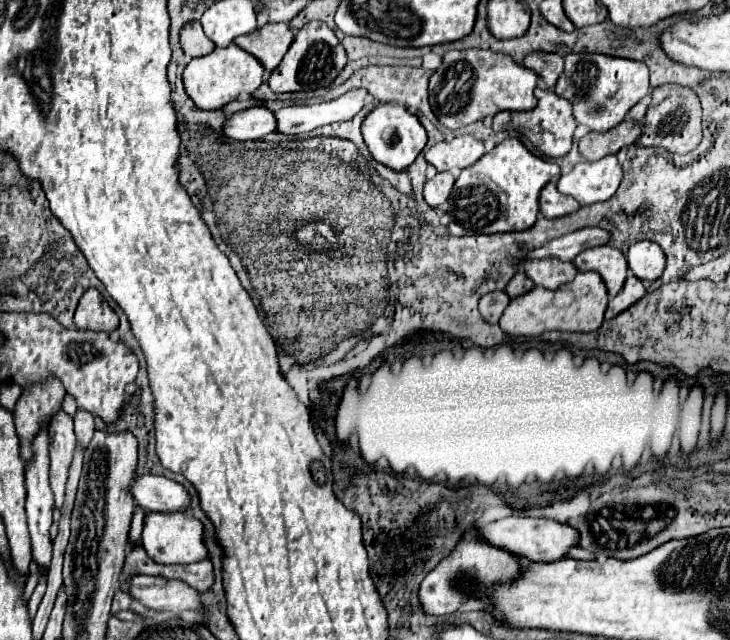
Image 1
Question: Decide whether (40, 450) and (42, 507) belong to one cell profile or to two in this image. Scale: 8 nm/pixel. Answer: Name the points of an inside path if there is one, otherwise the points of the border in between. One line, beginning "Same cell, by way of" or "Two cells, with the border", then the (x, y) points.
Same cell, by way of (46, 490)

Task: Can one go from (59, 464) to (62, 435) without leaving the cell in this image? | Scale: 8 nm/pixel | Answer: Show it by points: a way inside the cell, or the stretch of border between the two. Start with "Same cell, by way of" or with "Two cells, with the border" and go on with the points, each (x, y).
Same cell, by way of (62, 450)

